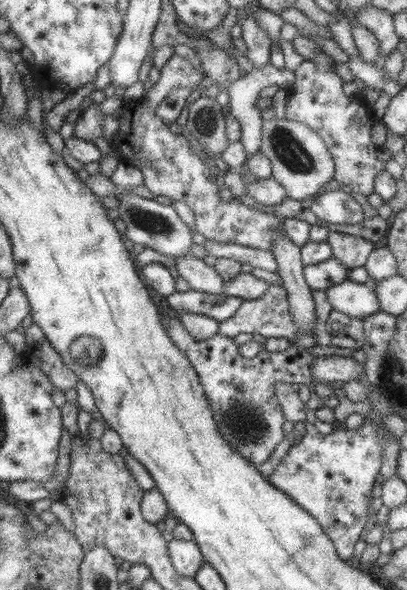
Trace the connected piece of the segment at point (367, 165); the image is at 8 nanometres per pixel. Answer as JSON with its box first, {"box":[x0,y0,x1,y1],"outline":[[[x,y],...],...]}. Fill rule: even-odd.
{"box":[284,59,384,196],"outline":[[[307,59],[293,72],[294,82],[284,87],[288,97],[284,119],[304,124],[319,136],[332,158],[336,182],[349,186],[352,192],[368,196],[374,188],[374,177],[384,171],[384,163],[381,164],[375,156],[379,148],[371,142],[371,129],[376,118],[355,96],[344,94],[345,84],[334,69],[323,69]]]}

